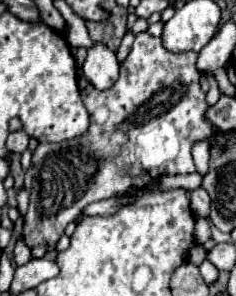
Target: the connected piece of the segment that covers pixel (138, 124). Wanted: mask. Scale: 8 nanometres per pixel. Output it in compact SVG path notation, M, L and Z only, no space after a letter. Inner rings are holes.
M139 33L129 57L121 63L121 73L115 85L107 91L95 91L95 87L87 85L87 89L81 91L81 99L91 117L87 135L83 135L83 139L71 139L63 143L39 143L39 147L33 151L33 163L25 173L29 211L23 221L21 239L27 247L33 249L47 245L47 249L53 251L65 233L65 227L71 221L77 221L87 205L99 199L127 195L133 189L143 189L161 175L181 175L195 171L191 145L213 135L213 125L207 119L209 105L205 101L205 93L199 87L195 59L195 51L173 53L163 47L161 37Z

